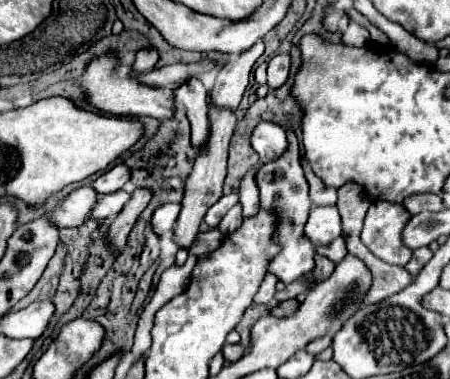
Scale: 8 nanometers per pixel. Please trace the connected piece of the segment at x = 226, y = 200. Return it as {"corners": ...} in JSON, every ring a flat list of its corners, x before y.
{"corners":[[223,194,209,210,207,210,207,214,205,214,205,222,207,222,207,226,217,226,219,222,221,222,221,218,227,214,227,210,237,202,239,198,237,198,237,194]]}

